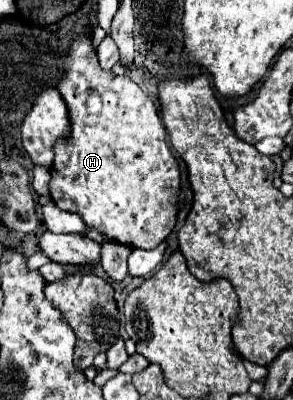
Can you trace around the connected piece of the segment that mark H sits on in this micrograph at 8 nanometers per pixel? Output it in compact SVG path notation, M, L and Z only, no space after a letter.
M82 36L72 44L72 52L68 54L68 78L60 80L58 90L68 104L72 138L56 142L54 164L50 168L50 198L60 210L78 214L86 226L100 230L128 248L156 248L176 224L180 172L166 144L166 128L152 100L126 74L114 76L100 68L96 52L92 50L92 36Z

